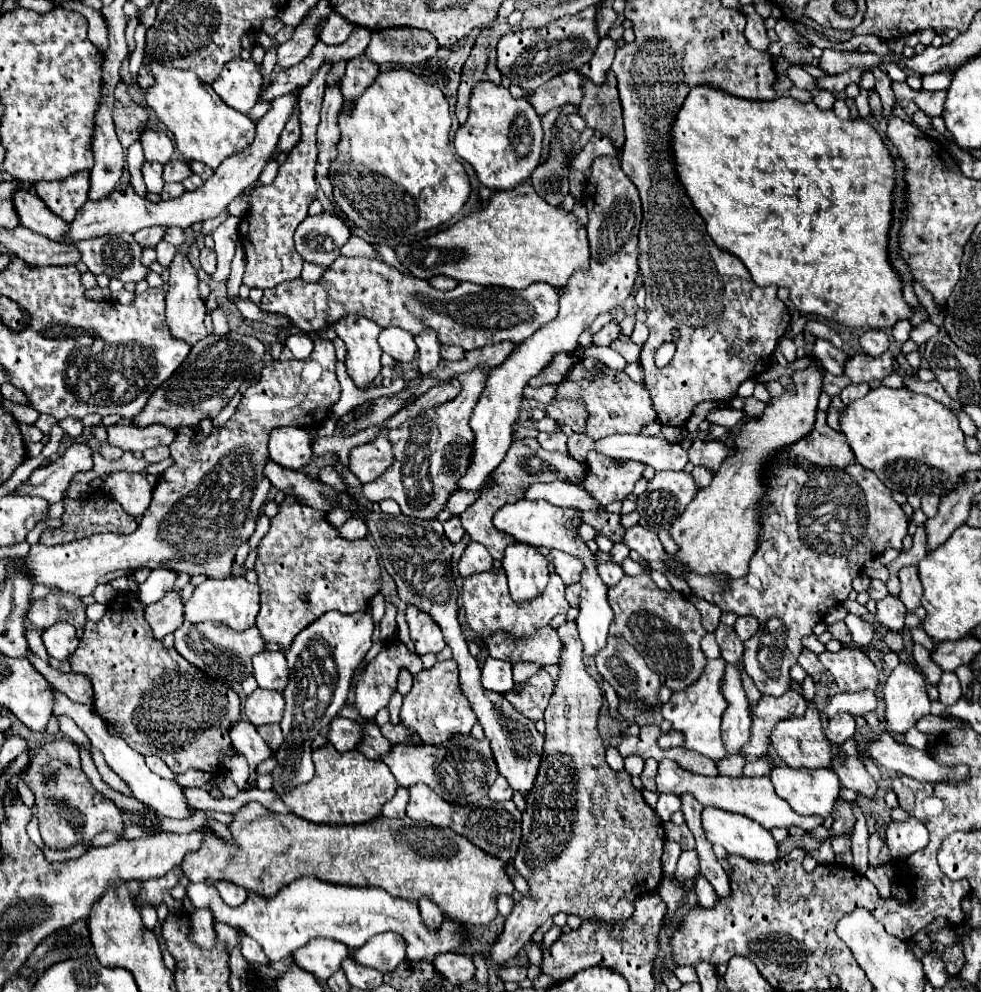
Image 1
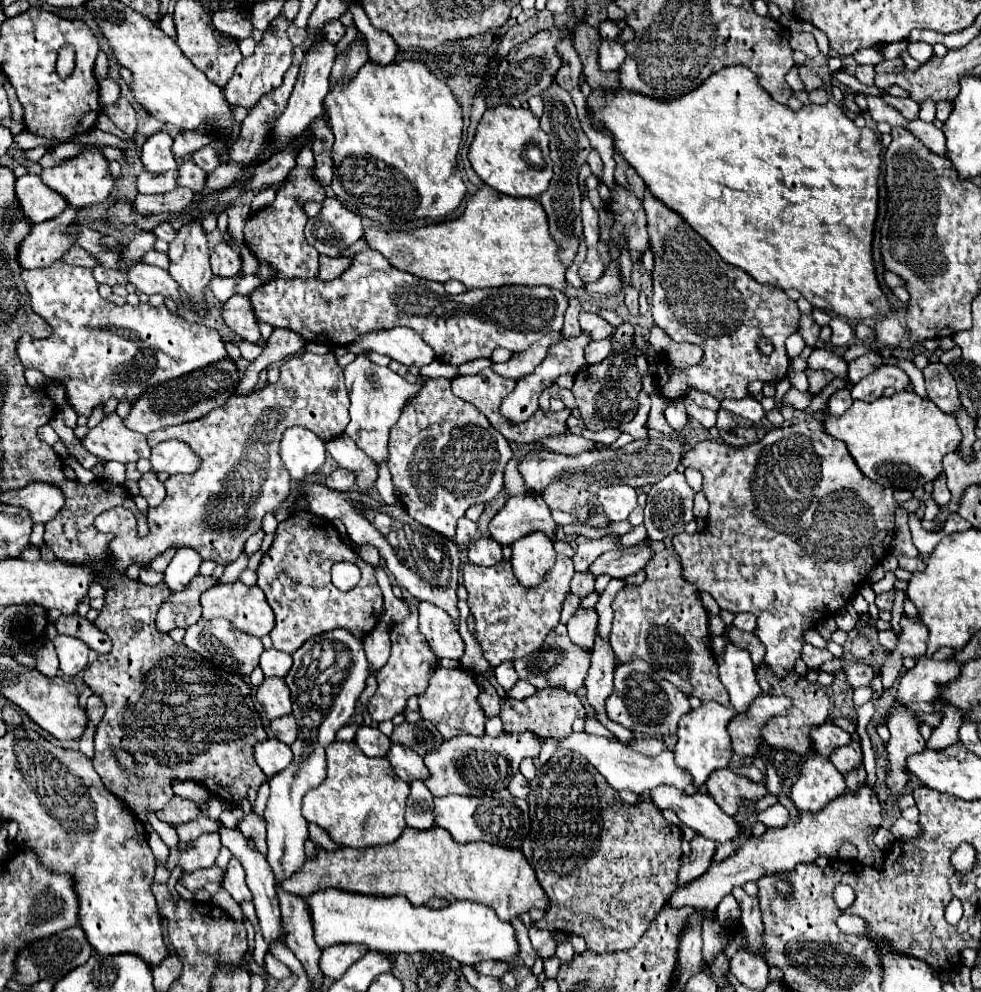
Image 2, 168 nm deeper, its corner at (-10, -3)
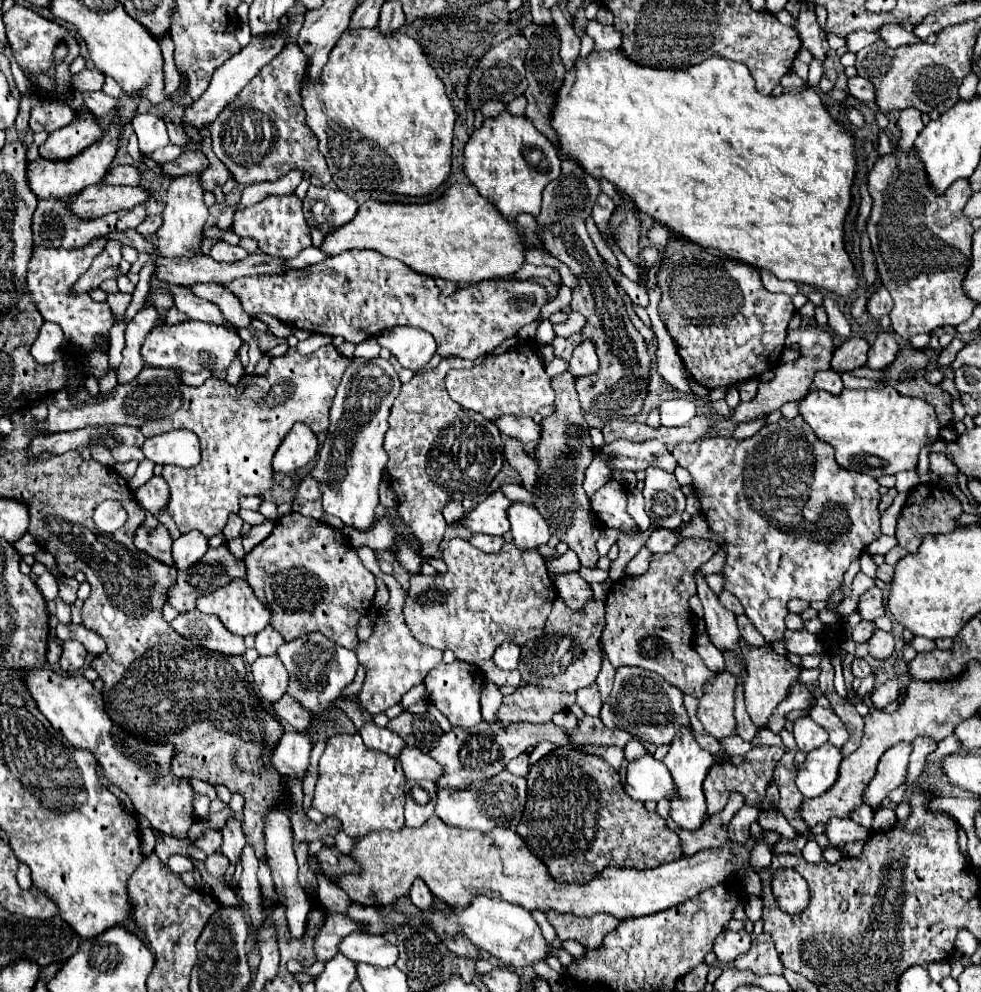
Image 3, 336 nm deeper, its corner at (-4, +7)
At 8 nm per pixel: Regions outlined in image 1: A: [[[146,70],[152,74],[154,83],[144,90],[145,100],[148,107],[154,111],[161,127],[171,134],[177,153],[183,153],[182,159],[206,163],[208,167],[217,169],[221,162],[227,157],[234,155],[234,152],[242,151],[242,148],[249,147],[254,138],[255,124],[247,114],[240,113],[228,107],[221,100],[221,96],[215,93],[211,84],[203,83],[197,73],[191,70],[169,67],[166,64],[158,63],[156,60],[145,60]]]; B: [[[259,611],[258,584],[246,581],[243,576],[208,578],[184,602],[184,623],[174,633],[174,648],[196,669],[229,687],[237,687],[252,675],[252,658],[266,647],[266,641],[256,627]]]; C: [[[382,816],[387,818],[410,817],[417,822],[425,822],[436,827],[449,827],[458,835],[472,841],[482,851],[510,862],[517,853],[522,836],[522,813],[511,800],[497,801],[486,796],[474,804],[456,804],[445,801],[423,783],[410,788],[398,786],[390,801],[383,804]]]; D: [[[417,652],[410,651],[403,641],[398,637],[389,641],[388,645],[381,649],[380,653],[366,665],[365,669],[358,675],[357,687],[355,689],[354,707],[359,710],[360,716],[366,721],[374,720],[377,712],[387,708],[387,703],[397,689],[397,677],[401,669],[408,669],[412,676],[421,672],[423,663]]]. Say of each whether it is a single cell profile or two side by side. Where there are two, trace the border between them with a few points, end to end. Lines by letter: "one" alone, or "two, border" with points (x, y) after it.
A: one
B: two, border (184, 620), (213, 620), (235, 630), (255, 626)
C: two, border (408, 788), (409, 800), (405, 811), (407, 815)
D: one

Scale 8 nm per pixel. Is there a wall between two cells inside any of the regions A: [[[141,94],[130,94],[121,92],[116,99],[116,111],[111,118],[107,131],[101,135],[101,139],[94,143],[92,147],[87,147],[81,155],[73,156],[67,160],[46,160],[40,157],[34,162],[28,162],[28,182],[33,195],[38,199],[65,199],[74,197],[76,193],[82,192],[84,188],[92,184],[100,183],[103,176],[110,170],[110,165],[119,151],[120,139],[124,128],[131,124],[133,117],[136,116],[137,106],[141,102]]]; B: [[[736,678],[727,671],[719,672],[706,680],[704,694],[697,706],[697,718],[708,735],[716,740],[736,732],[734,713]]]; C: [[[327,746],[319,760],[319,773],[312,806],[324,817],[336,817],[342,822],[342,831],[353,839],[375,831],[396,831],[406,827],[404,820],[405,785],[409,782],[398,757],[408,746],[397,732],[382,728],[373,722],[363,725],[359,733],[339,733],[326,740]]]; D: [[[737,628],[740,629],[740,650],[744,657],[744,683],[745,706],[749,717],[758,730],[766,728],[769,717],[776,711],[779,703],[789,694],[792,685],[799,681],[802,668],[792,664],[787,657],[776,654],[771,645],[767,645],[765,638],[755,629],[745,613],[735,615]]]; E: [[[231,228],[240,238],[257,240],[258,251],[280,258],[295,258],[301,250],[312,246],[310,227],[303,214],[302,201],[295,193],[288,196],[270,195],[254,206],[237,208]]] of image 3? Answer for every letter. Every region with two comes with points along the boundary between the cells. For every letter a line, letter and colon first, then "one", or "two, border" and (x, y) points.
A: one
B: one
C: two, border (358, 733), (362, 741), (370, 749), (388, 753), (397, 759)
D: two, border (741, 639), (756, 646), (766, 643)
E: one

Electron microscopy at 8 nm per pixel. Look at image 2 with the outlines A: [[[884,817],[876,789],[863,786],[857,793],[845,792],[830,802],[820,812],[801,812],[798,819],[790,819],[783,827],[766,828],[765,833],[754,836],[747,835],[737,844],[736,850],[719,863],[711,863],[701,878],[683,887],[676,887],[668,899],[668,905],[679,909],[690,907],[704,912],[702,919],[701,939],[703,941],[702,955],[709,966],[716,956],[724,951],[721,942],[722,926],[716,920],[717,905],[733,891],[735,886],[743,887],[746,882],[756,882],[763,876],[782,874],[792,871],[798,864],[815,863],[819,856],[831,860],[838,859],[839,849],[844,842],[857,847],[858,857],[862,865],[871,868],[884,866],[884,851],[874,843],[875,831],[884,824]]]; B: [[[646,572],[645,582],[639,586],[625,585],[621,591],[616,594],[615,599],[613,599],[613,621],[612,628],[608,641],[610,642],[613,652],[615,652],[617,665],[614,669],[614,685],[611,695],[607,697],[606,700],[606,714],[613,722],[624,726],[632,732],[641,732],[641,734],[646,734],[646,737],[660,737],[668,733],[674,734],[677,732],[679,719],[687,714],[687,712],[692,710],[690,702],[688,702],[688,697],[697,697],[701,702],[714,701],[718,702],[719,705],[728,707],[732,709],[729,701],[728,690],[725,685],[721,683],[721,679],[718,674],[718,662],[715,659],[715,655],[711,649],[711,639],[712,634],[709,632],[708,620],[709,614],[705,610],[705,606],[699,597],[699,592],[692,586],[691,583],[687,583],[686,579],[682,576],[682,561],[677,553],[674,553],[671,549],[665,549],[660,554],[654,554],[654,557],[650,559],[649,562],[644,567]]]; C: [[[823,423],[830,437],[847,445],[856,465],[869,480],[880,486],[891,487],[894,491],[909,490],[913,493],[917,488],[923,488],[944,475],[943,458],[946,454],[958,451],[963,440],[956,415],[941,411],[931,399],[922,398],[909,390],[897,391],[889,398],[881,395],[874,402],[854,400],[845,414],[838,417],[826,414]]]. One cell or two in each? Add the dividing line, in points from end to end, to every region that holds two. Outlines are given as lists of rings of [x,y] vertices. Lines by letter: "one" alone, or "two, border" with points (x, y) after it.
A: one
B: two, border (617, 663), (642, 658), (661, 677), (670, 681), (687, 697)
C: one

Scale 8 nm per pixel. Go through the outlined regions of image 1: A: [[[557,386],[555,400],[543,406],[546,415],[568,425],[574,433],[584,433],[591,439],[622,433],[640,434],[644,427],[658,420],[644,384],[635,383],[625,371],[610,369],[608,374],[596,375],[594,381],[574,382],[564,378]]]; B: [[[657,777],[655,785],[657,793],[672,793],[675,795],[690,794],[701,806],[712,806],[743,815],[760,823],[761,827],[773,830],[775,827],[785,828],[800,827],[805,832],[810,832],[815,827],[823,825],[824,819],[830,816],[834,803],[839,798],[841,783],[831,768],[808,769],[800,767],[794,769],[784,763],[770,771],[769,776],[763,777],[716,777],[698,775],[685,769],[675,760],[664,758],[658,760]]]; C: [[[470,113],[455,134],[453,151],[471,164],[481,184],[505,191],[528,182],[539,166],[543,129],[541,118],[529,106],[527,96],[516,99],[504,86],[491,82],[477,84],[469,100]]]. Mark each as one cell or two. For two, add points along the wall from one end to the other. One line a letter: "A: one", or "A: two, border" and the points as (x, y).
A: two, border (555, 399), (570, 398), (574, 401), (580, 401), (584, 405), (587, 411), (584, 432)
B: two, border (769, 776), (776, 793), (797, 813), (816, 814), (823, 819)
C: one

